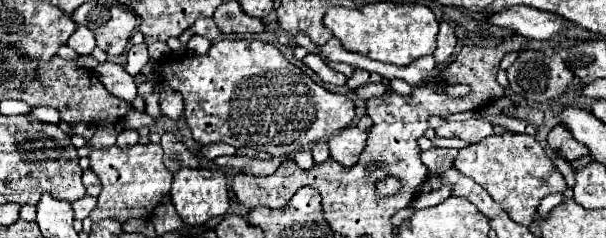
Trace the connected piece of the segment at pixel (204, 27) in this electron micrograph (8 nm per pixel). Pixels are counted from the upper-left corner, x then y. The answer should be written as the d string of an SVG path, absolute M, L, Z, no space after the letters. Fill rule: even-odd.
M202 18L202 20L198 20L194 26L191 26L180 36L180 42L188 42L188 38L192 36L192 34L205 35L206 38L210 41L218 40L220 38L220 28L216 26L216 22L214 22L214 18Z

